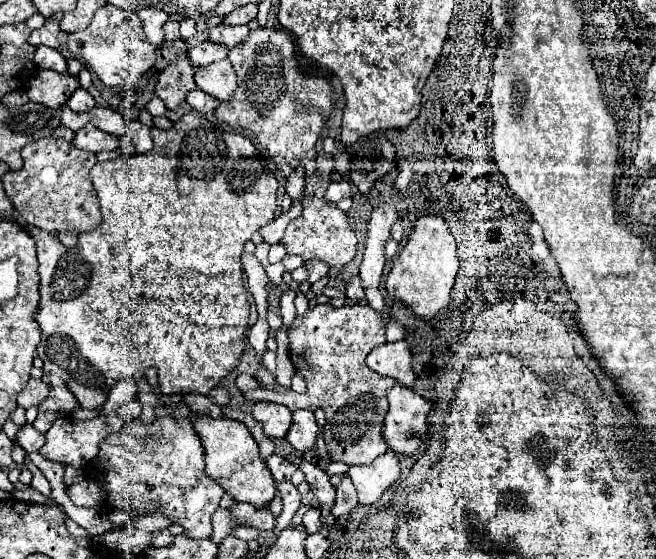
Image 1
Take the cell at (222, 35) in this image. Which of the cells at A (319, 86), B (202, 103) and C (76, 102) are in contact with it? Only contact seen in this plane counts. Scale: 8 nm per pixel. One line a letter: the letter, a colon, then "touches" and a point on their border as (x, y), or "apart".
A: touches (241, 41)
B: apart
C: apart

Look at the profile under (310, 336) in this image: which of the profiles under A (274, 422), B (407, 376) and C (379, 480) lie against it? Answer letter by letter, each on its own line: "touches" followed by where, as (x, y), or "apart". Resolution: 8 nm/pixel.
A: touches (281, 403)
B: touches (375, 370)
C: touches (371, 461)

